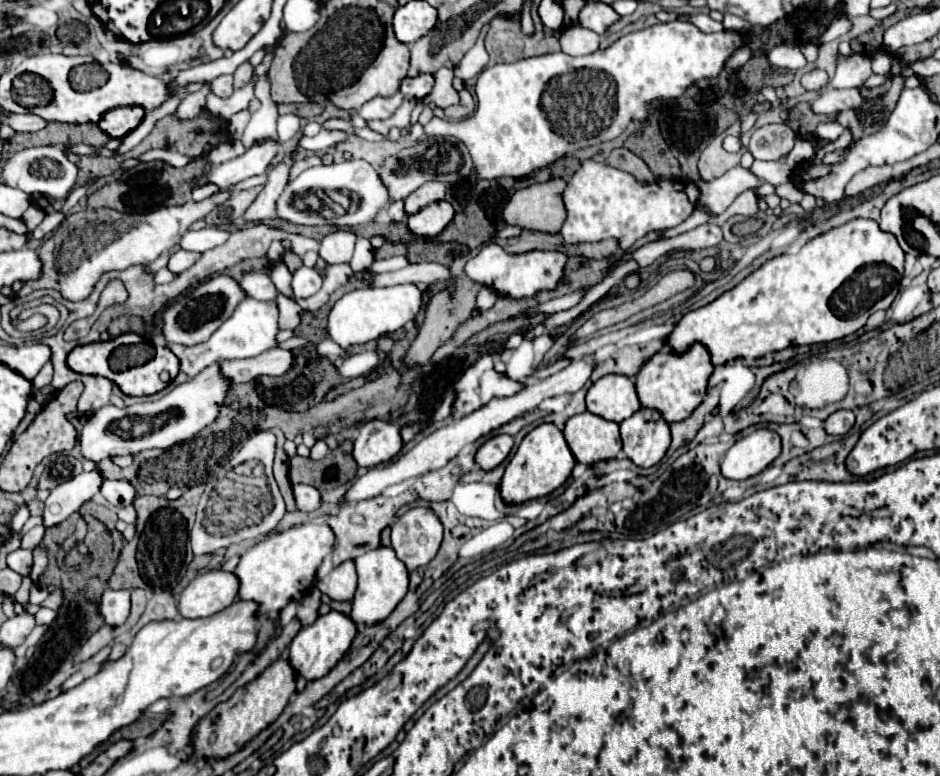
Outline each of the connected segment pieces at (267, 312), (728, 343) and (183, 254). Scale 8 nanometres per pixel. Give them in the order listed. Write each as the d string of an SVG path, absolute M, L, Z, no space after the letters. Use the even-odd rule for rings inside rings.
M243 298L235 312L217 328L217 332L201 344L195 346L182 346L179 344L168 343L161 333L152 336L154 345L169 348L181 362L181 372L187 374L187 378L195 378L199 372L203 372L207 366L221 358L251 358L261 354L263 350L269 350L275 346L275 334L279 332L277 328L277 302L275 300L255 300L255 298Z
M855 218L847 224L841 224L837 228L831 228L829 232L815 236L797 254L783 254L765 262L759 270L747 276L733 290L719 296L715 302L685 314L681 322L675 326L675 330L669 334L667 346L673 352L685 352L693 342L701 342L709 350L711 362L715 366L721 366L733 358L761 358L769 352L777 352L787 346L839 340L843 336L857 332L875 310L891 306L903 278L903 262L905 254L893 234L881 232L875 220ZM845 282L849 282L849 290L845 292L843 302L847 318L841 318L833 310L831 298Z
M177 250L175 254L171 254L171 260L169 260L169 270L171 272L185 272L187 268L191 268L195 262L197 262L197 258L199 258L201 254L197 254L197 252L187 252L187 250Z

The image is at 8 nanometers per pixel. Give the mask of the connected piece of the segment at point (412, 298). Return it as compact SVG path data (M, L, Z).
M415 284L389 286L389 288L359 288L347 292L343 298L335 302L335 306L327 316L327 332L343 348L367 344L371 340L377 340L379 336L403 328L409 320L417 316L419 308L421 308L421 292Z

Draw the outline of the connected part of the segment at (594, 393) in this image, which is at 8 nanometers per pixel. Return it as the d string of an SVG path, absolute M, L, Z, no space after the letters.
M607 374L587 392L587 410L613 422L623 422L641 408L635 384L629 376Z

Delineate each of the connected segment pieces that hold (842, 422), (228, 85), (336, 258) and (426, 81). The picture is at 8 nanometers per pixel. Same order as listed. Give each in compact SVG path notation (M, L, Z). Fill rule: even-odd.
M837 410L825 420L825 430L829 434L847 434L855 424L855 414L851 410Z
M229 74L227 76L217 76L215 80L211 80L209 90L213 94L233 94L233 78Z
M331 232L321 240L319 256L327 264L339 264L339 262L349 262L353 256L353 246L355 246L355 234L353 232Z
M415 76L415 78L405 78L401 82L401 92L407 96L415 98L425 98L433 88L433 76Z

